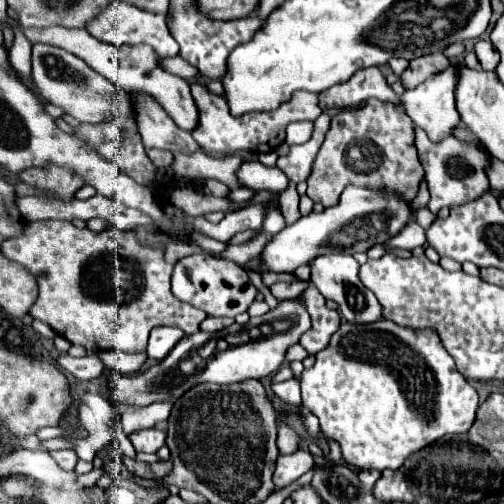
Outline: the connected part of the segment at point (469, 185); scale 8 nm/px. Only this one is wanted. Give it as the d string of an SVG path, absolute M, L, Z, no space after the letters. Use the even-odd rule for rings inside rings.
M415 129L415 133L417 133L415 147L417 147L419 161L425 169L425 179L431 193L431 201L427 203L431 213L437 215L441 207L465 205L485 193L489 185L485 169L487 169L487 161L491 159L491 153L485 147L481 147L477 141L459 141L457 137L447 137L439 143L431 143L429 137L421 133L421 129ZM459 167L471 167L471 169L467 175L459 175Z

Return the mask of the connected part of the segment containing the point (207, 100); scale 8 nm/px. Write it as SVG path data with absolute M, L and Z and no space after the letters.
M191 85L191 93L199 107L199 125L193 137L207 151L237 151L237 149L247 149L253 153L275 151L279 145L285 143L285 127L289 123L315 121L315 117L321 115L315 93L295 93L295 97L287 101L287 105L281 105L271 113L245 113L241 117L231 117L225 97L211 95L203 85Z

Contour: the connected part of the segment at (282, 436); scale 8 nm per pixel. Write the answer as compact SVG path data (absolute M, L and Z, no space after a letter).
M281 425L279 427L279 437L277 437L277 445L279 445L279 455L289 455L297 449L299 443L299 433L289 427L289 425Z

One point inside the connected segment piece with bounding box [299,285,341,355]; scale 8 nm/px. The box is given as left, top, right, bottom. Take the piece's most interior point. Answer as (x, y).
(325, 322)

